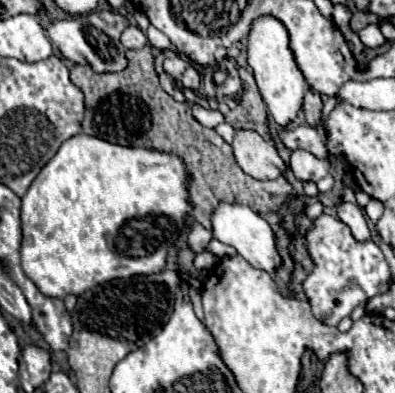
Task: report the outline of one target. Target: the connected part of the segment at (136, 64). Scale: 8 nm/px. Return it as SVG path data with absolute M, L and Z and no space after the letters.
M144 46L142 50L128 50L126 60L128 66L122 72L96 74L90 70L90 66L70 68L70 80L84 92L86 98L86 116L82 120L84 134L122 146L142 146L178 154L186 162L192 176L192 218L206 230L212 230L212 212L220 202L246 204L258 214L278 212L280 206L288 202L292 196L292 184L284 176L262 182L244 174L234 160L232 146L226 144L216 130L204 128L200 122L196 122L188 102L176 102L162 90L154 70L150 46Z

